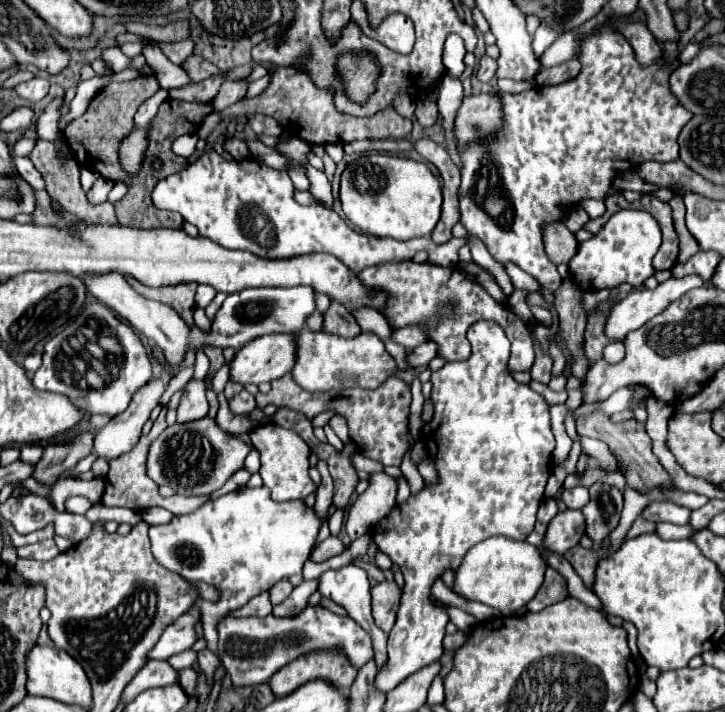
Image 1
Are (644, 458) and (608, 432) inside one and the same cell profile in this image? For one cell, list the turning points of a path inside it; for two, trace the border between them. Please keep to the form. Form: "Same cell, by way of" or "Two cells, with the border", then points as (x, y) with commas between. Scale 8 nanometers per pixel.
Same cell, by way of (643, 459)

